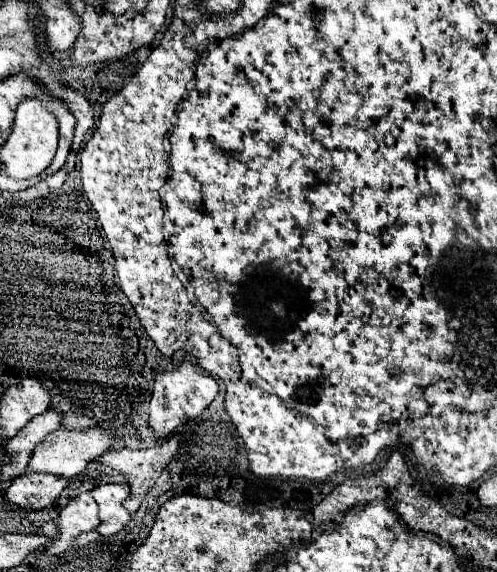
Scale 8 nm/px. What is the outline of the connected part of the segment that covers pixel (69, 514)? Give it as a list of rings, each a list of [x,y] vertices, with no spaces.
[[[82,492],[74,500],[68,502],[60,510],[60,534],[58,538],[46,548],[46,554],[60,554],[70,548],[82,548],[90,542],[100,538],[96,530],[100,526],[100,518],[96,514],[96,500],[92,492]]]

